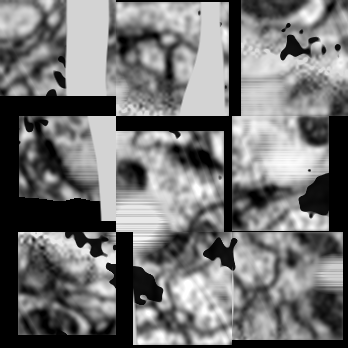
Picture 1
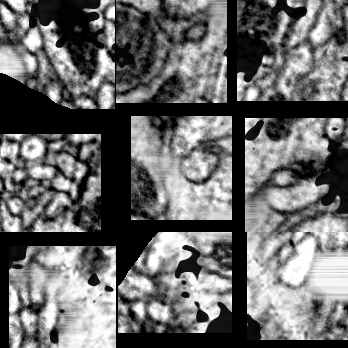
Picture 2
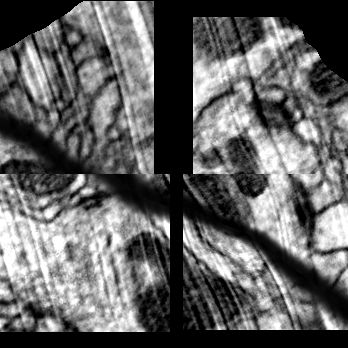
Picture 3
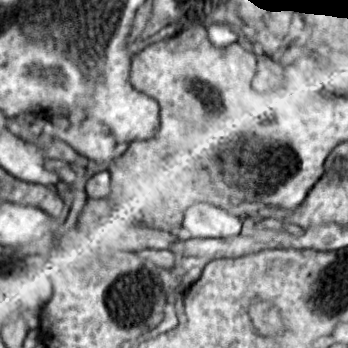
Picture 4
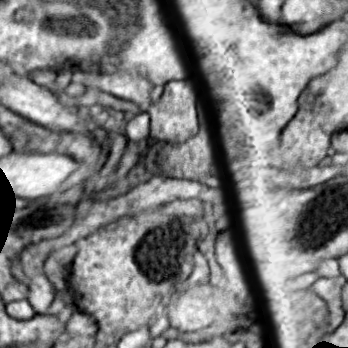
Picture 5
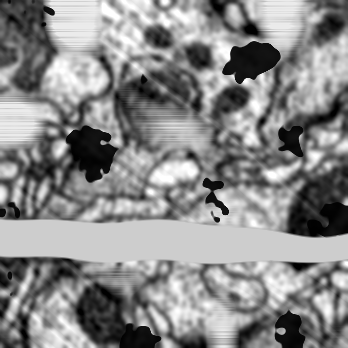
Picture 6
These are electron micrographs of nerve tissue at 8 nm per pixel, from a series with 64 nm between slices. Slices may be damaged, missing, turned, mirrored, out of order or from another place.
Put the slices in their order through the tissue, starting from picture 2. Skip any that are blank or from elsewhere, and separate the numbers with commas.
2, 6, 5, 4, 1, 3

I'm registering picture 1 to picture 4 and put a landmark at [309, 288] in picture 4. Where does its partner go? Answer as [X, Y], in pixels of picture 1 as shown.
[336, 111]

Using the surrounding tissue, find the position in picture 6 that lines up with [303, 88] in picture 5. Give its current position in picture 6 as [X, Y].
[274, 83]

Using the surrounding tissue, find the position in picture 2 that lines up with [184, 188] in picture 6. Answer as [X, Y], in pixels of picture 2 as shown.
[281, 259]

